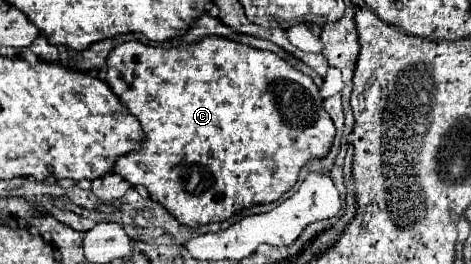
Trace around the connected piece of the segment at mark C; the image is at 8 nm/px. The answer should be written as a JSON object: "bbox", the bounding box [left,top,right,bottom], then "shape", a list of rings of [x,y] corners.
{"bbox":[106,35,336,227],"shape":[[[208,35],[200,39],[198,43],[190,45],[178,45],[178,47],[154,47],[154,45],[144,45],[140,41],[126,41],[116,45],[108,59],[106,59],[106,83],[110,89],[118,95],[118,99],[128,107],[128,111],[138,117],[144,139],[140,141],[140,149],[130,151],[122,157],[116,159],[114,163],[114,173],[122,175],[130,185],[144,185],[150,193],[150,197],[158,203],[162,203],[180,223],[188,227],[198,227],[214,221],[224,221],[230,219],[236,211],[250,207],[254,203],[270,203],[280,199],[298,179],[298,173],[302,165],[310,159],[324,157],[332,145],[336,127],[330,119],[330,115],[322,107],[322,97],[318,93],[318,87],[312,83],[312,79],[294,67],[290,67],[284,59],[280,59],[276,53],[270,51],[260,51],[248,45],[240,45],[232,39],[220,39],[220,35]]]}

